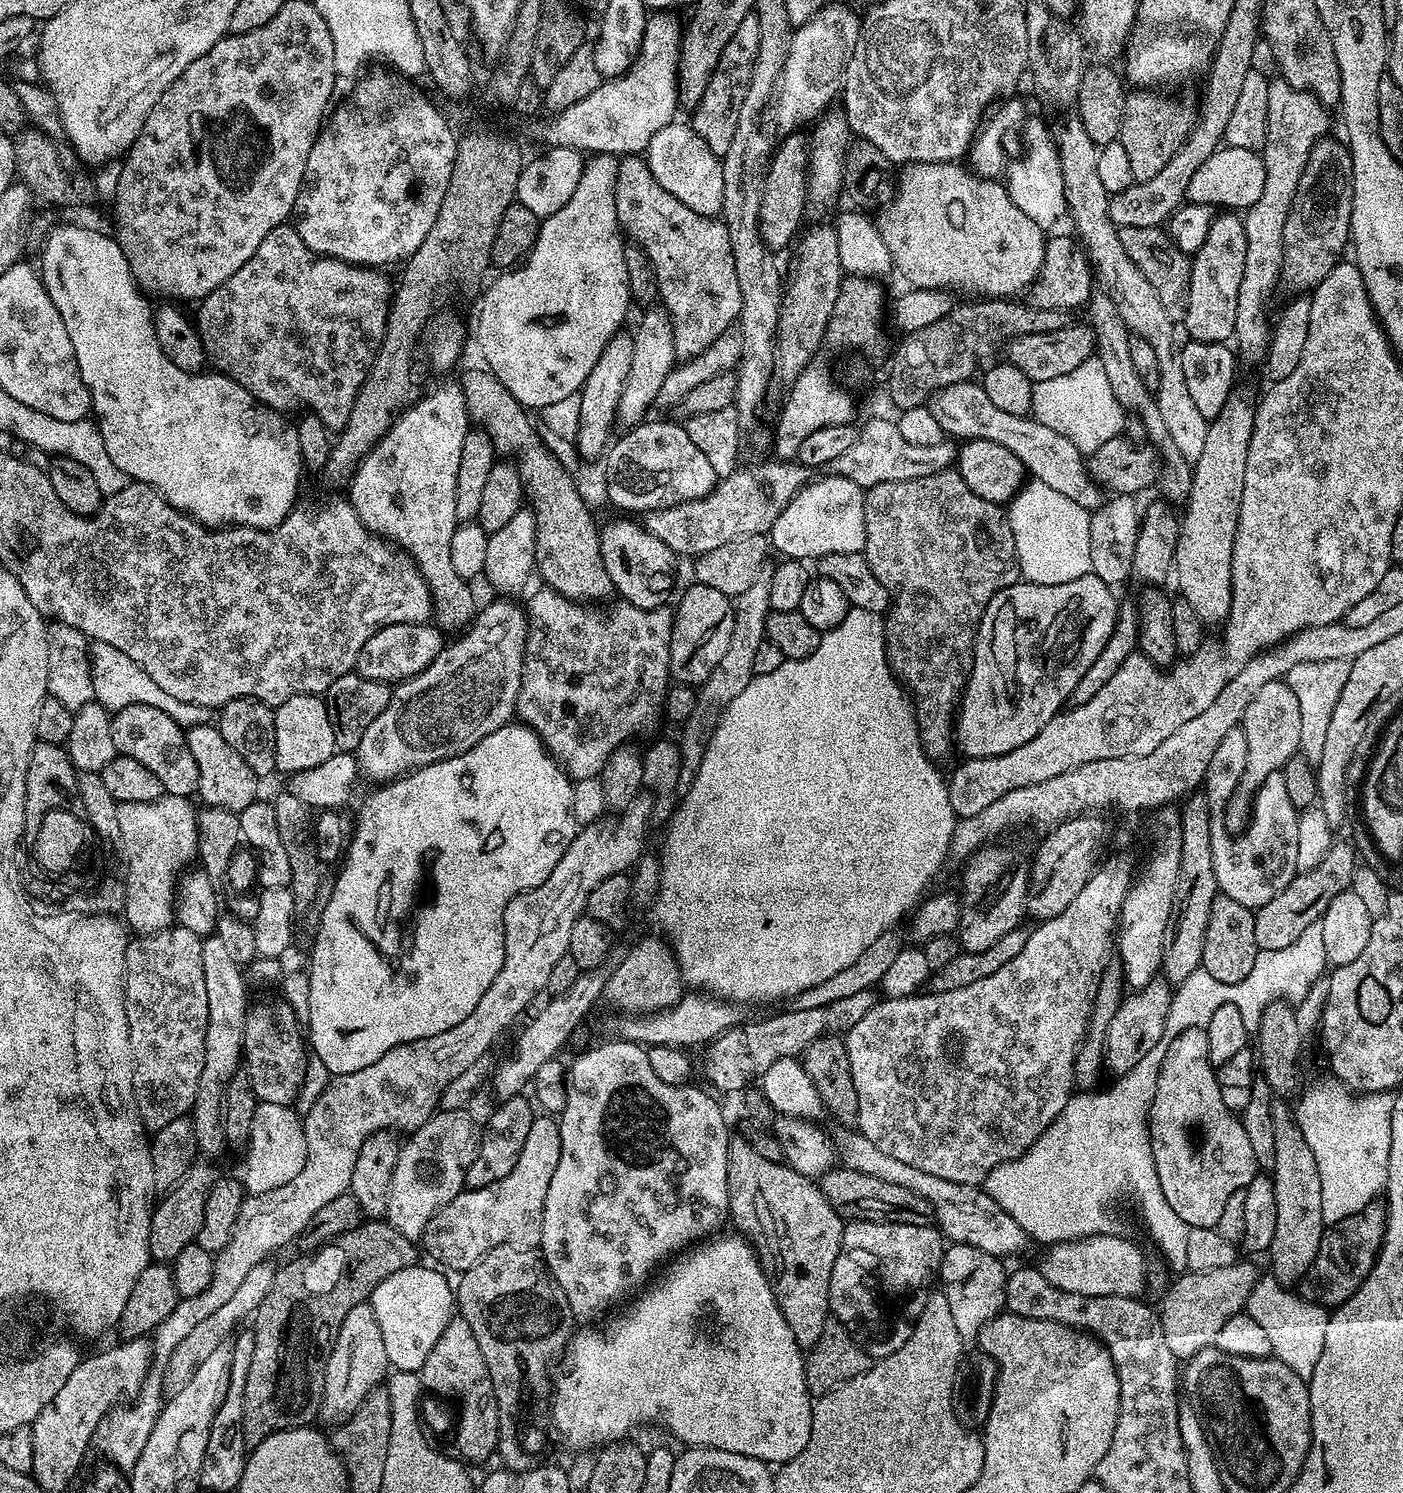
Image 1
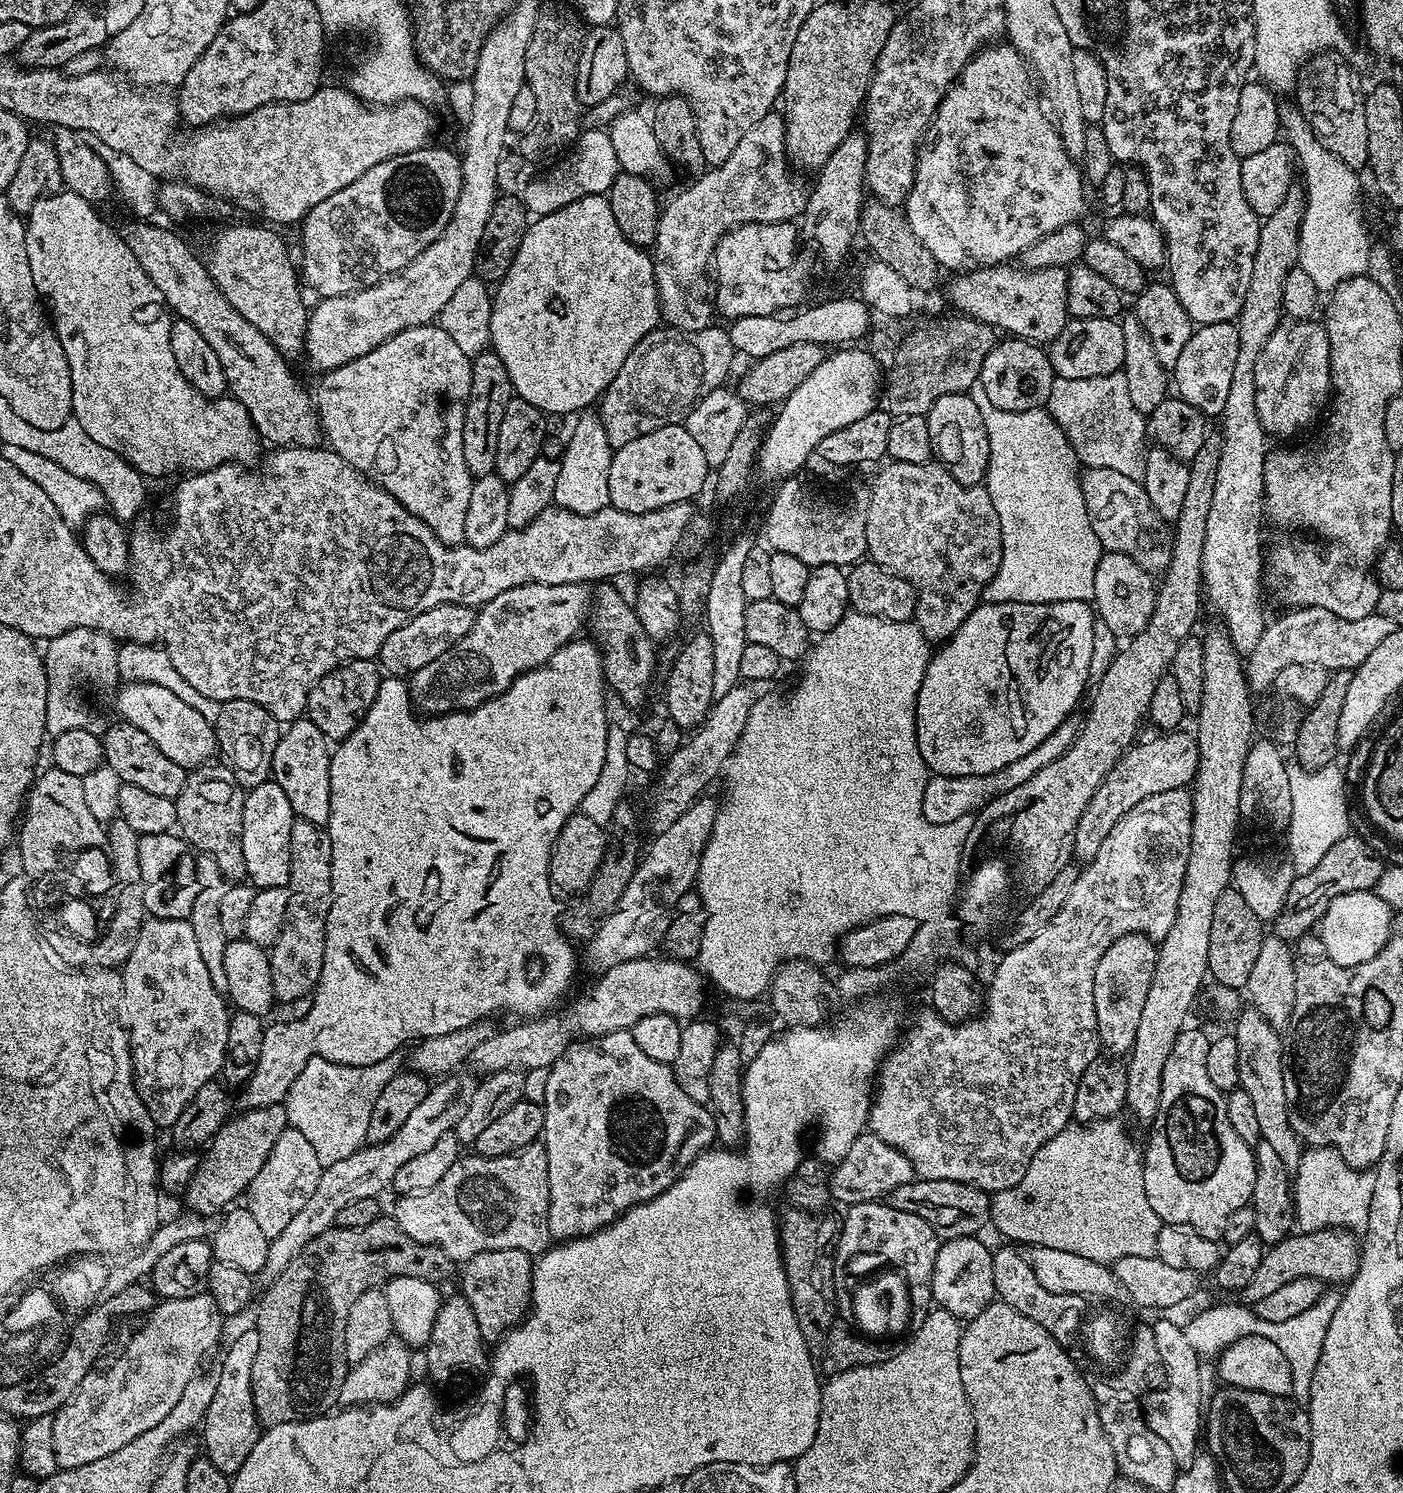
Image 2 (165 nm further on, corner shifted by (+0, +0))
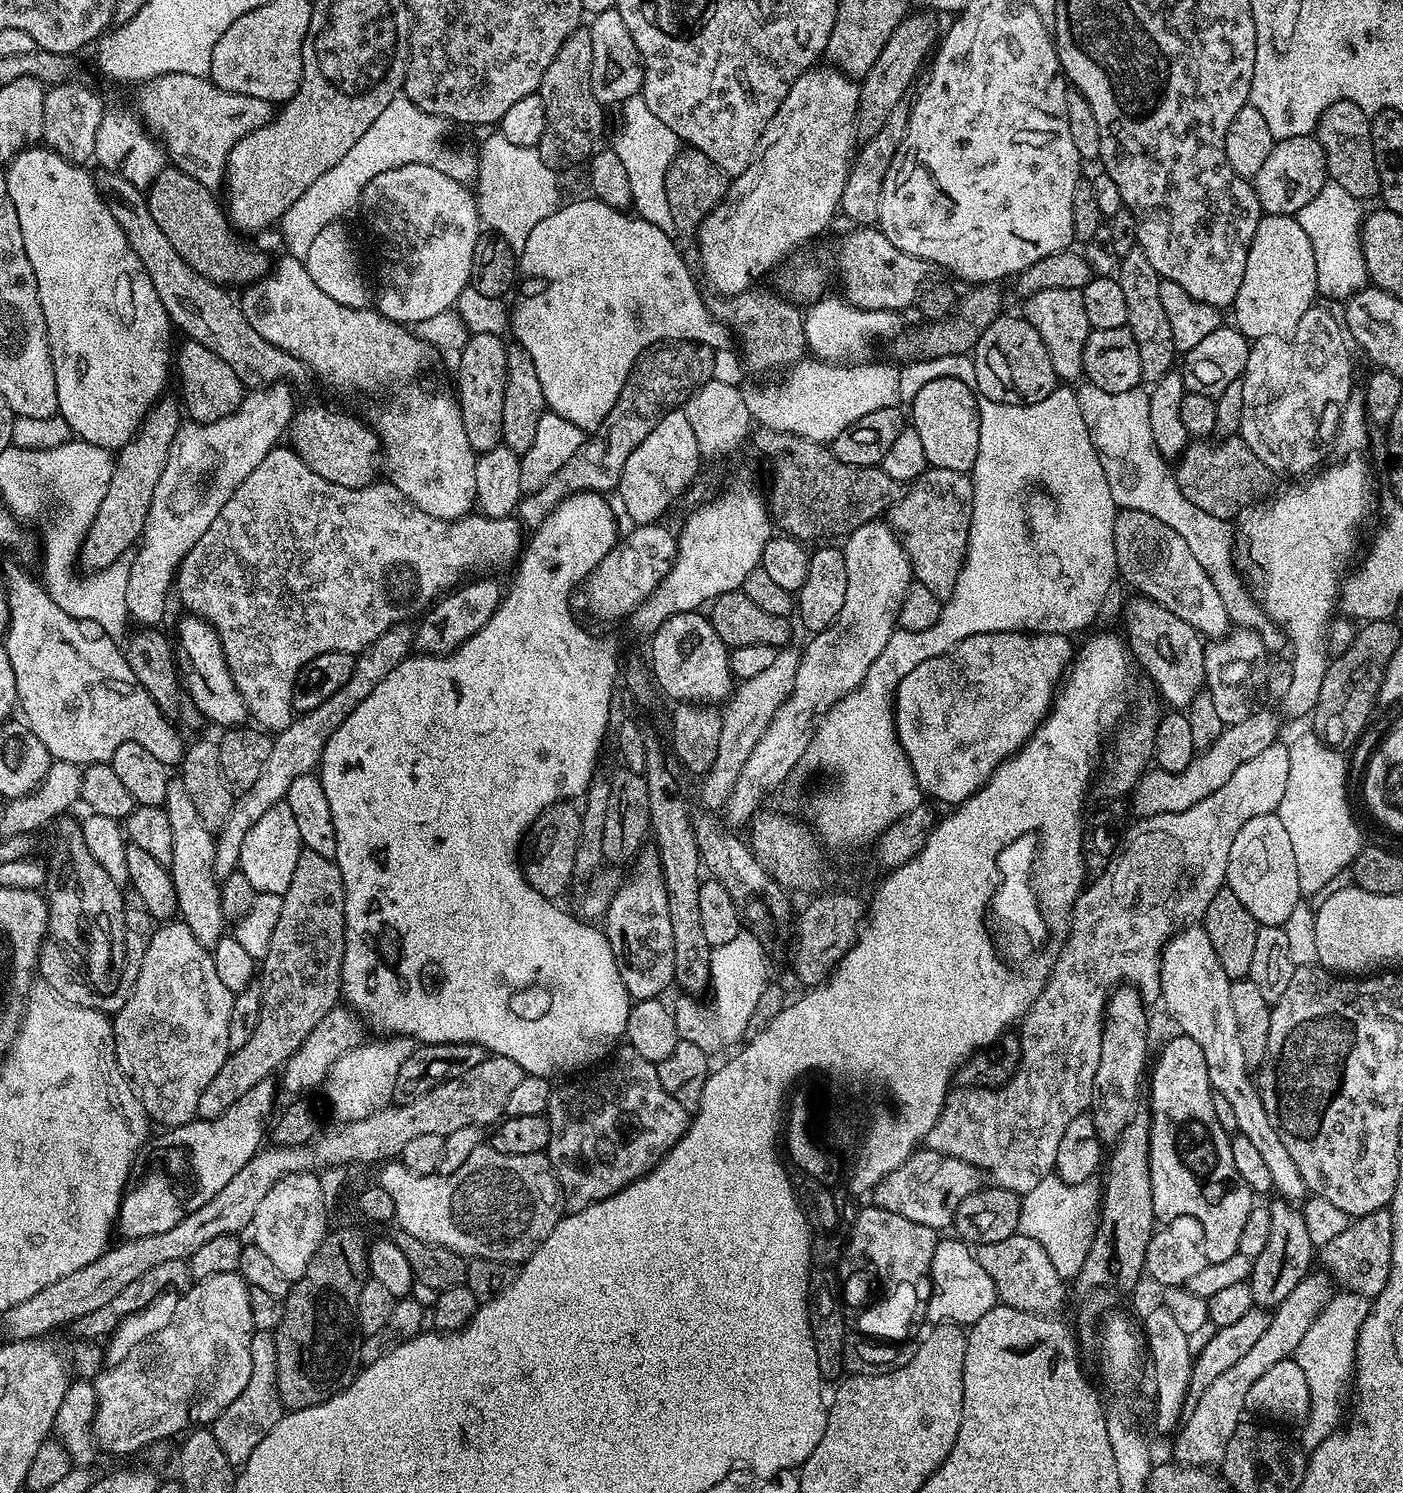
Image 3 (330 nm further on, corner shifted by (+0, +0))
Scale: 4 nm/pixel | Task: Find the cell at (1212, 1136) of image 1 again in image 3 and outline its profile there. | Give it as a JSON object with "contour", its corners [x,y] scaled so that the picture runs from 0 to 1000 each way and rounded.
{"contour":[[[838,693],[838,695],[830,701],[827,705],[827,708],[823,708],[823,712],[820,715],[820,723],[817,726],[817,740],[818,744],[820,745],[820,797],[821,798],[821,807],[823,808],[823,813],[825,818],[832,818],[840,816],[840,814],[847,814],[848,816],[854,816],[854,818],[857,818],[857,827],[858,827],[858,839],[862,846],[872,845],[880,839],[882,839],[882,831],[885,829],[885,823],[888,822],[888,815],[891,813],[891,810],[894,808],[894,800],[891,797],[891,794],[888,794],[888,792],[885,792],[885,789],[882,786],[882,784],[880,784],[880,773],[878,772],[878,764],[877,760],[874,757],[871,757],[871,754],[868,752],[868,749],[865,747],[865,738],[864,737],[864,725],[860,719],[860,709],[857,709],[857,701],[854,701],[854,698],[851,698],[851,695],[843,693]]]}

